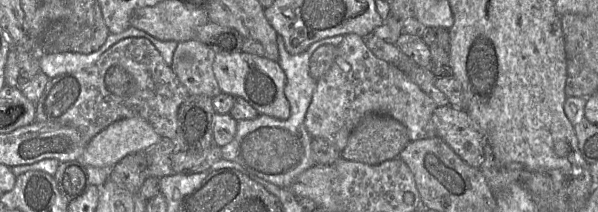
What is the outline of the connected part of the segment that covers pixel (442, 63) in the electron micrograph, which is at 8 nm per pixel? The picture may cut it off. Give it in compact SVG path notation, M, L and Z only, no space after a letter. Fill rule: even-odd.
M435 27L426 28L421 39L430 51L429 71L436 78L453 76L449 30Z

